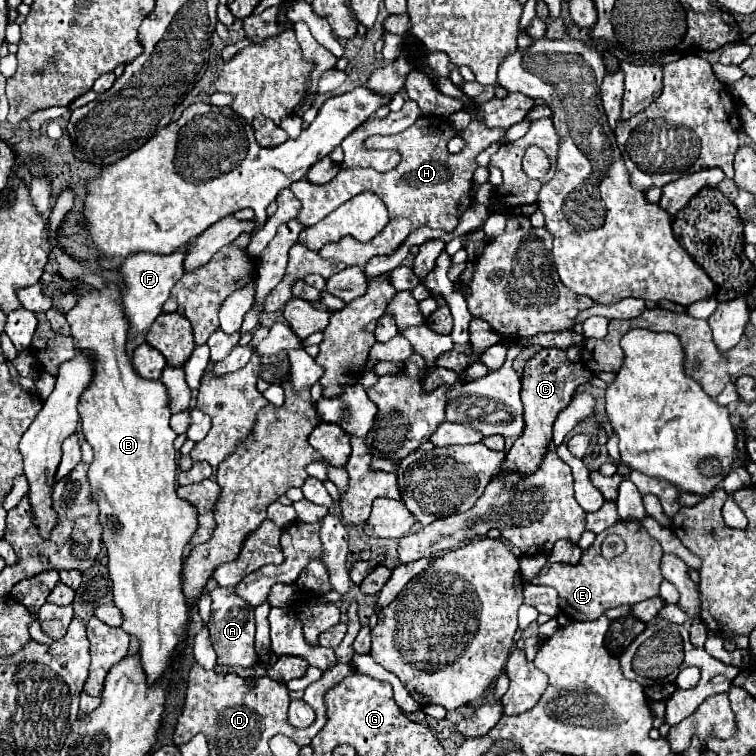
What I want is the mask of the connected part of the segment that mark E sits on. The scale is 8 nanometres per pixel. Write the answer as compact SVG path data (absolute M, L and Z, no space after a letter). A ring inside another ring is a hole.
M621 520L609 530L597 534L597 540L589 552L583 552L583 562L579 566L569 566L569 564L551 564L547 574L539 574L533 584L543 584L551 586L559 592L559 606L561 610L573 618L573 620L597 620L599 616L605 614L605 610L623 606L623 604L637 604L647 598L657 596L657 590L663 582L661 570L659 570L659 560L663 556L661 546L657 540L653 540L647 530L629 520ZM609 534L619 534L625 536L625 546L627 550L621 556L615 556L611 560L603 558L601 554L601 544L605 536Z

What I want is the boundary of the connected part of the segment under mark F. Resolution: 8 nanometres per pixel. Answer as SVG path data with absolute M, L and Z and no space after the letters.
M187 246L179 248L177 252L173 252L169 256L157 256L157 254L151 254L151 252L135 252L135 254L127 256L127 260L121 268L121 276L125 280L121 294L123 294L125 316L129 320L129 334L147 332L147 328L161 314L165 300L171 296L171 288L185 274L185 268L183 268L185 256L187 256Z

